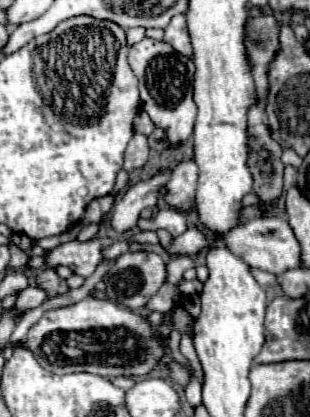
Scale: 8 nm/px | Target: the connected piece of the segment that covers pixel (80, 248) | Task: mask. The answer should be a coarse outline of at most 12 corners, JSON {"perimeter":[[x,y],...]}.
{"perimeter":[[109,237],[67,241],[45,251],[45,265],[89,277],[105,261]]}

